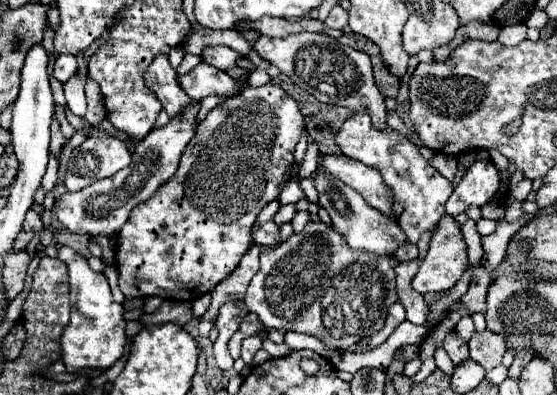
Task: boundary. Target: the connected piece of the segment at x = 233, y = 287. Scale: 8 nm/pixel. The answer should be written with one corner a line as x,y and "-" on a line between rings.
251,246
247,250
247,254
241,258
239,266
231,272
231,276
227,276
223,282
219,282
219,286
215,286
211,290
211,306
209,310
201,316
201,320
209,320
215,322
219,308
223,306
223,302
231,302
231,300
241,300
253,274
259,270
259,248

